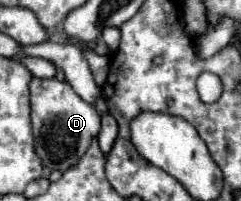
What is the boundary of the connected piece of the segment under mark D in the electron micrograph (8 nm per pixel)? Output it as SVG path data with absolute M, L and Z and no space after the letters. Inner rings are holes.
M36 79L30 81L30 105L32 105L32 129L36 137L36 153L50 169L66 171L76 165L88 151L92 139L100 133L100 115L94 105L82 101L68 81ZM52 125L52 131L46 131Z

